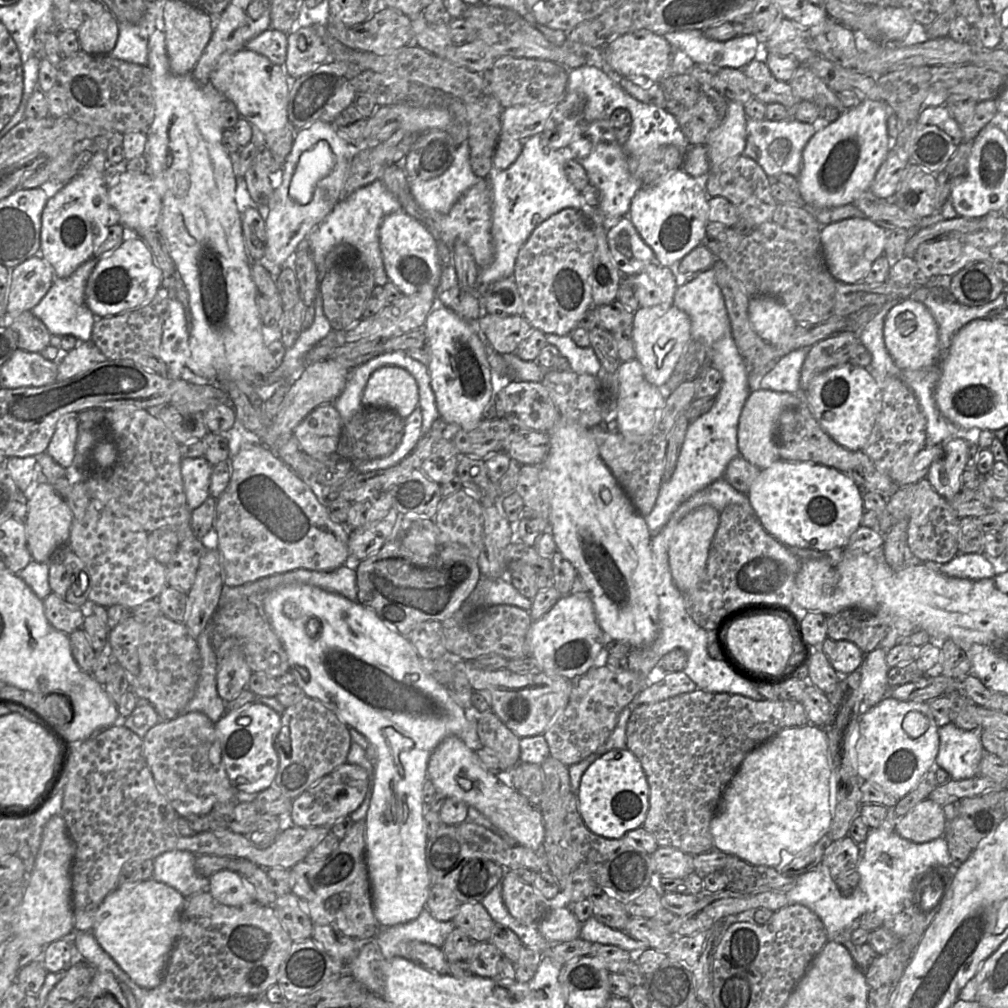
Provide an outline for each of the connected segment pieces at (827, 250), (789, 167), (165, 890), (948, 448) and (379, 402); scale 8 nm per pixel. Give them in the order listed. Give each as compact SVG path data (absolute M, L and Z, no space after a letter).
M848 218L822 227L821 243L824 259L837 281L863 283L874 261L884 253L887 230L869 218Z
M747 118L747 139L743 154L755 160L768 177L775 179L779 174L787 173L795 177L802 170L803 150L817 132L815 126L795 119L770 121Z
M154 879L124 884L112 891L97 910L91 930L100 946L140 987L158 987L166 972L170 954L180 935L185 897Z
M950 437L943 445L943 454L933 461L926 479L946 500L961 491L961 477L966 469L969 439Z
M383 366L369 377L363 390L363 406L394 410L403 419L418 406L418 386L414 377L404 368Z

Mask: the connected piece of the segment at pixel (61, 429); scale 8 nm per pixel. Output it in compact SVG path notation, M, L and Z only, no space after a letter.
M71 412L60 417L46 451L64 468L73 465L78 433L79 413Z

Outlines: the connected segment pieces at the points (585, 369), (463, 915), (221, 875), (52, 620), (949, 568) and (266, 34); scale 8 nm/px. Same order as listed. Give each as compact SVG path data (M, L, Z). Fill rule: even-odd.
M547 334L548 344L556 346L561 356L568 359L571 371L577 374L601 375L602 367L591 346L579 347L570 335Z
M482 903L461 904L452 921L474 942L489 942L496 925Z
M224 869L209 878L208 892L218 902L227 906L242 906L254 902L238 873Z
M53 592L43 600L43 603L47 620L58 631L69 636L75 630L82 628L84 616L81 608L69 607Z
M983 552L958 553L948 563L939 565L939 570L950 577L980 580L996 575L993 564Z
M270 27L249 40L245 48L265 56L274 64L283 66L287 52L287 33Z

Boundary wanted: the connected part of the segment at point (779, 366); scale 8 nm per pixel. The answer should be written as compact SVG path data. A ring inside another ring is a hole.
M803 347L789 352L775 363L762 378L760 389L795 394L800 389L803 364L811 347Z

